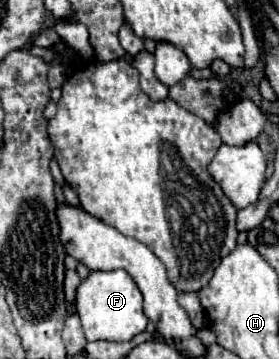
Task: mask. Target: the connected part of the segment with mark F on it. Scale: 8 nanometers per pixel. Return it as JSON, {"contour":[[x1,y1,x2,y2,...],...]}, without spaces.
{"contour":[[91,271,87,279,81,281,77,287,77,299,75,299,77,315,81,317,81,325,85,331,87,341,131,341,135,335,143,333,147,327,147,317,143,313,143,295,135,281,125,271]]}

